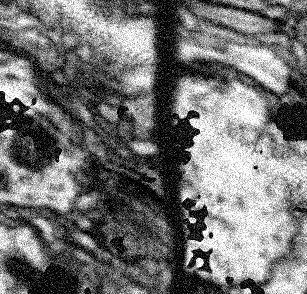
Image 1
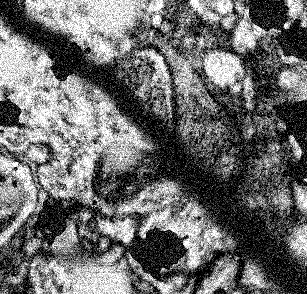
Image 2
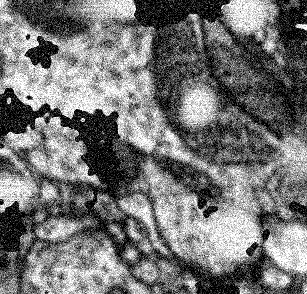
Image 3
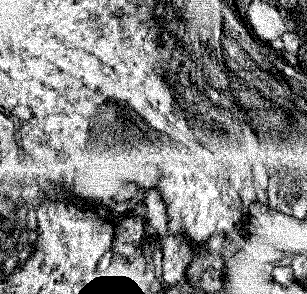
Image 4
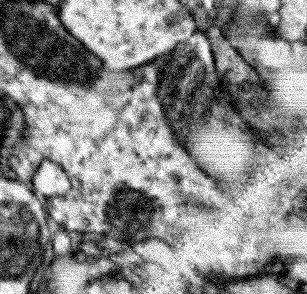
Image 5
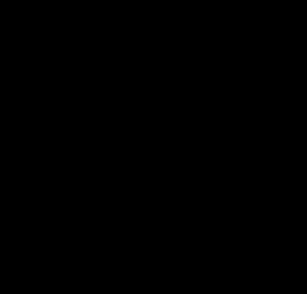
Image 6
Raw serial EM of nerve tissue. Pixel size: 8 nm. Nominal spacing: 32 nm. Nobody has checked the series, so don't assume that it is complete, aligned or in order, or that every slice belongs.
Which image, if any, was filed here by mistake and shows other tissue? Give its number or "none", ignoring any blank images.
1

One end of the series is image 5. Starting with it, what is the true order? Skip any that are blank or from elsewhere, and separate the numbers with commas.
5, 3, 2, 4

